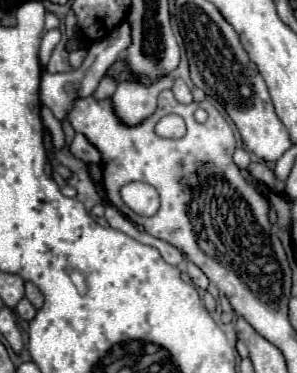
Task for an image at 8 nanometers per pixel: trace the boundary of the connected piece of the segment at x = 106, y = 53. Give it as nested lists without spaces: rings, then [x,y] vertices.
[[[122,22],[118,28],[114,28],[112,34],[108,34],[106,38],[92,44],[92,48],[88,50],[88,56],[86,56],[86,60],[82,62],[80,68],[64,72],[64,74],[44,72],[42,82],[40,82],[40,100],[42,100],[42,104],[48,106],[56,118],[60,118],[60,120],[66,118],[70,108],[74,106],[74,100],[94,94],[94,90],[96,90],[98,82],[104,78],[106,70],[118,60],[120,52],[124,52],[128,48],[128,44],[130,44],[130,26],[128,26],[128,22]]]

